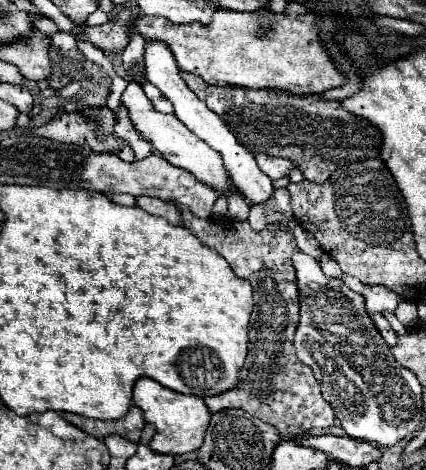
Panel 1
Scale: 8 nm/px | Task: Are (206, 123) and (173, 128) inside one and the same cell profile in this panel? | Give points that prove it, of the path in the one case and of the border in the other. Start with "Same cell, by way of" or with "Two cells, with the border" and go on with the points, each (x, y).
Two cells, with the border (174, 114), (180, 122), (183, 122), (188, 127), (188, 130), (191, 130), (200, 140), (206, 142), (210, 148), (213, 148), (220, 154), (228, 174)

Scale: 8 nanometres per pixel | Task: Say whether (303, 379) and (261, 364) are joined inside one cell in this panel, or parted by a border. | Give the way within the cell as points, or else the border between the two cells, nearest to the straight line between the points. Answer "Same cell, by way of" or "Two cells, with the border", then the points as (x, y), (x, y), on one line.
Same cell, by way of (283, 369)

